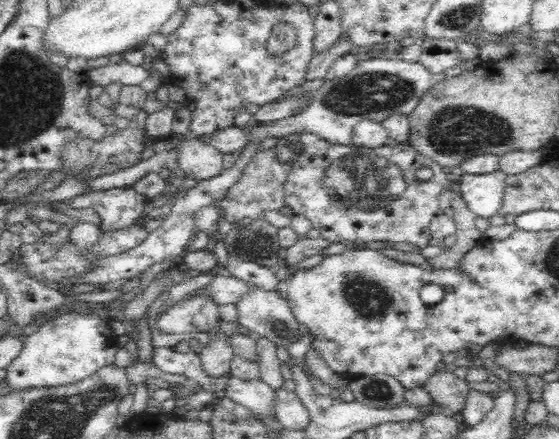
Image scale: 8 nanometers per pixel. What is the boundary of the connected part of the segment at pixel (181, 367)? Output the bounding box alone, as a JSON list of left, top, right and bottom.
[153,347,214,393]

